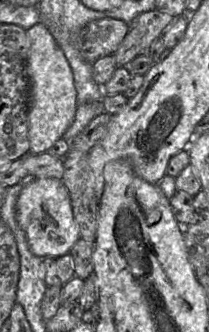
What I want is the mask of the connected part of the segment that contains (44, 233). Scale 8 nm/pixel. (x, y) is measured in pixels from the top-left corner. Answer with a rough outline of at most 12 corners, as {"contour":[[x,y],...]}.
{"contour":[[30,178],[16,220],[40,258],[80,238],[60,179]]}

